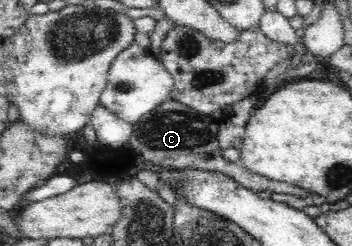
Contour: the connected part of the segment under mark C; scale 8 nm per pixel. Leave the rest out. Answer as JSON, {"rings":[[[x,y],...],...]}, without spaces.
{"rings":[[[166,98],[155,110],[144,114],[139,121],[132,125],[132,134],[124,145],[137,152],[139,161],[145,161],[145,163],[169,169],[169,171],[197,169],[219,172],[255,193],[267,190],[267,192],[272,192],[274,197],[298,196],[305,201],[307,206],[320,207],[321,204],[325,204],[326,200],[320,194],[309,192],[286,182],[265,178],[245,170],[239,162],[233,163],[225,160],[223,149],[217,140],[218,123],[218,120],[209,115],[197,112],[194,108],[182,105],[172,98]]]}

